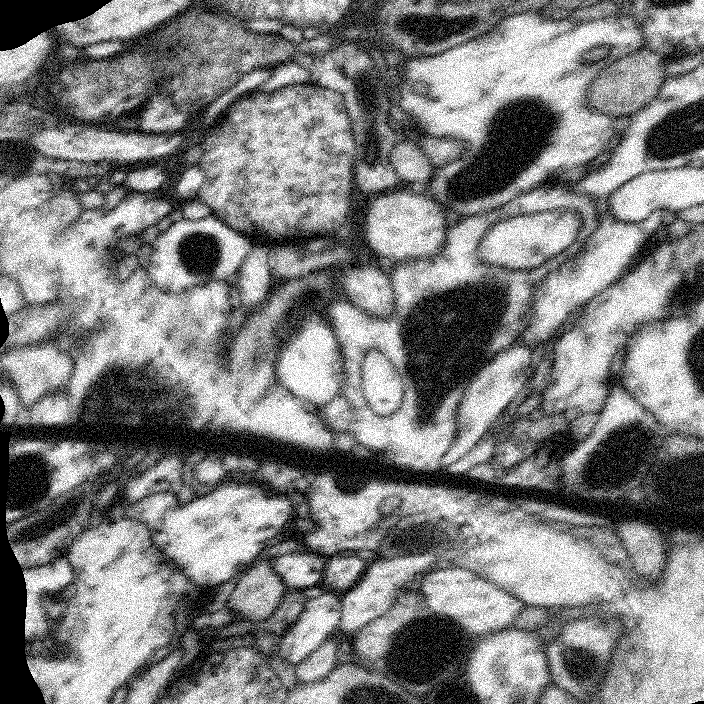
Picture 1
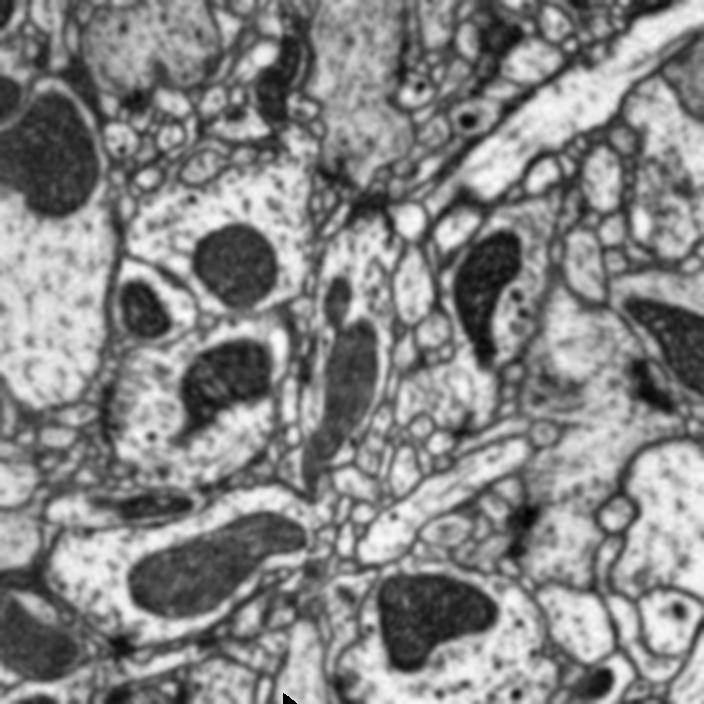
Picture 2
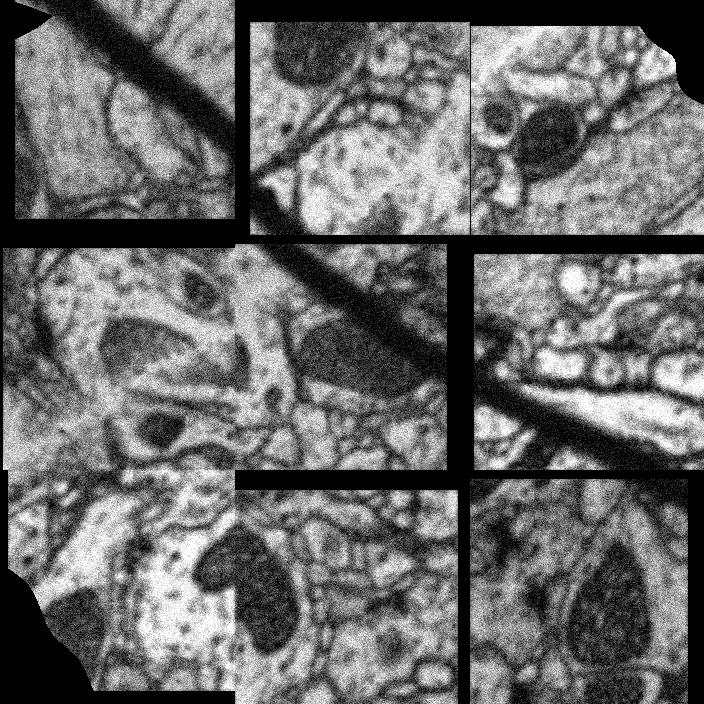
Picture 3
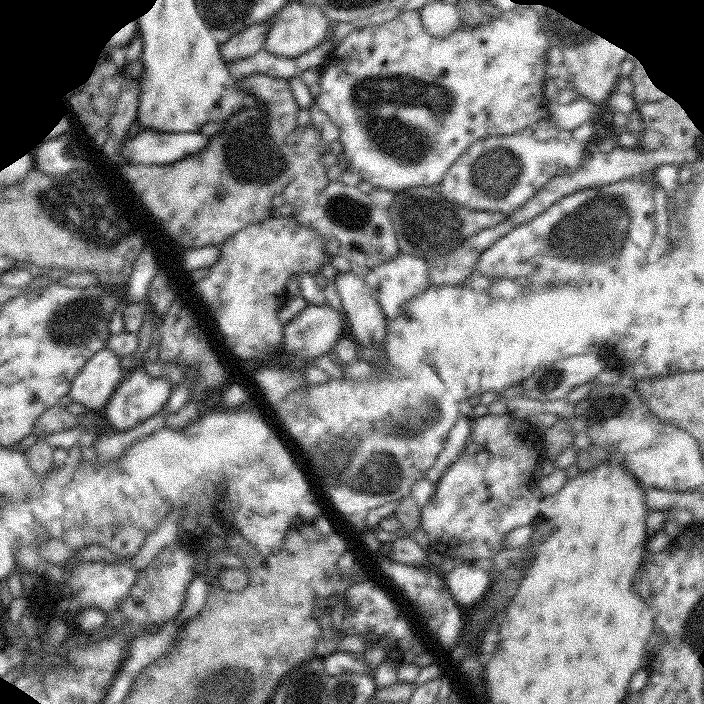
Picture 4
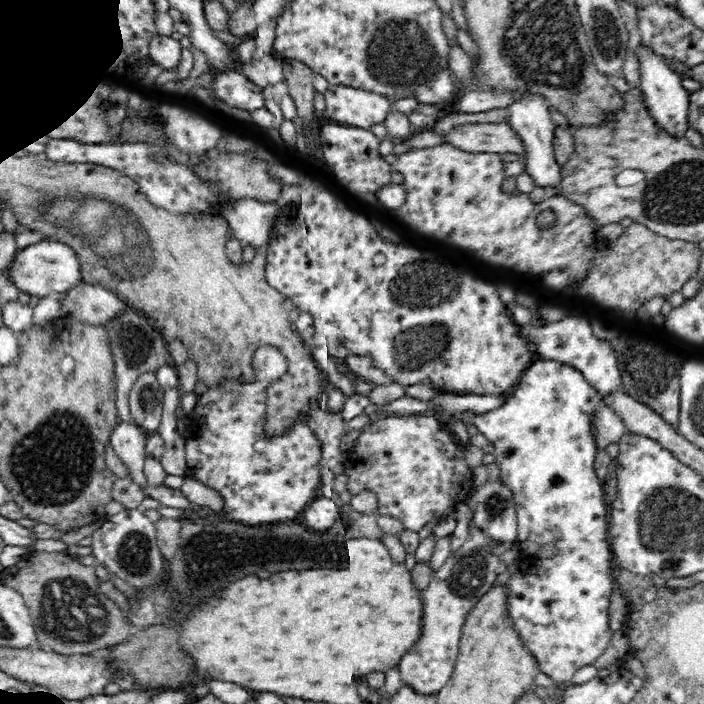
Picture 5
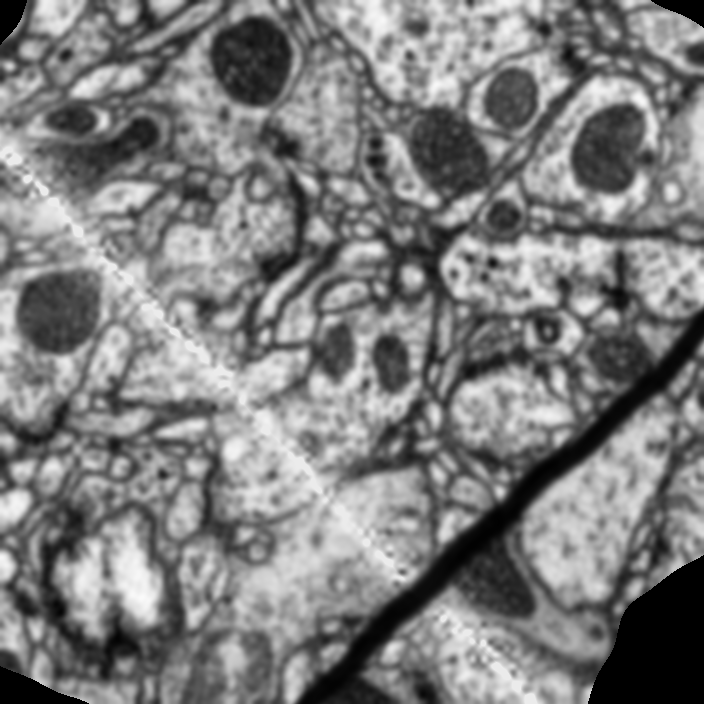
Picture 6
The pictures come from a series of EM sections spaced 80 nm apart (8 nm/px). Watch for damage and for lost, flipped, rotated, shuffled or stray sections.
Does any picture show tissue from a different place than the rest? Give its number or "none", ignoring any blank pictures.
1

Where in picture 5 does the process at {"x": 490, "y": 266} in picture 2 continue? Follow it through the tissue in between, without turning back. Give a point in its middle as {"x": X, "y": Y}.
{"x": 449, "y": 198}

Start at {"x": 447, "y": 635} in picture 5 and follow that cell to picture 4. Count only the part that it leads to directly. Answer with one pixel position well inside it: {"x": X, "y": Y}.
{"x": 660, "y": 453}

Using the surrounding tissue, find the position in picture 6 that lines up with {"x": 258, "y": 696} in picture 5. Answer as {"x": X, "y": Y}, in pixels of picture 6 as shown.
{"x": 637, "y": 564}

